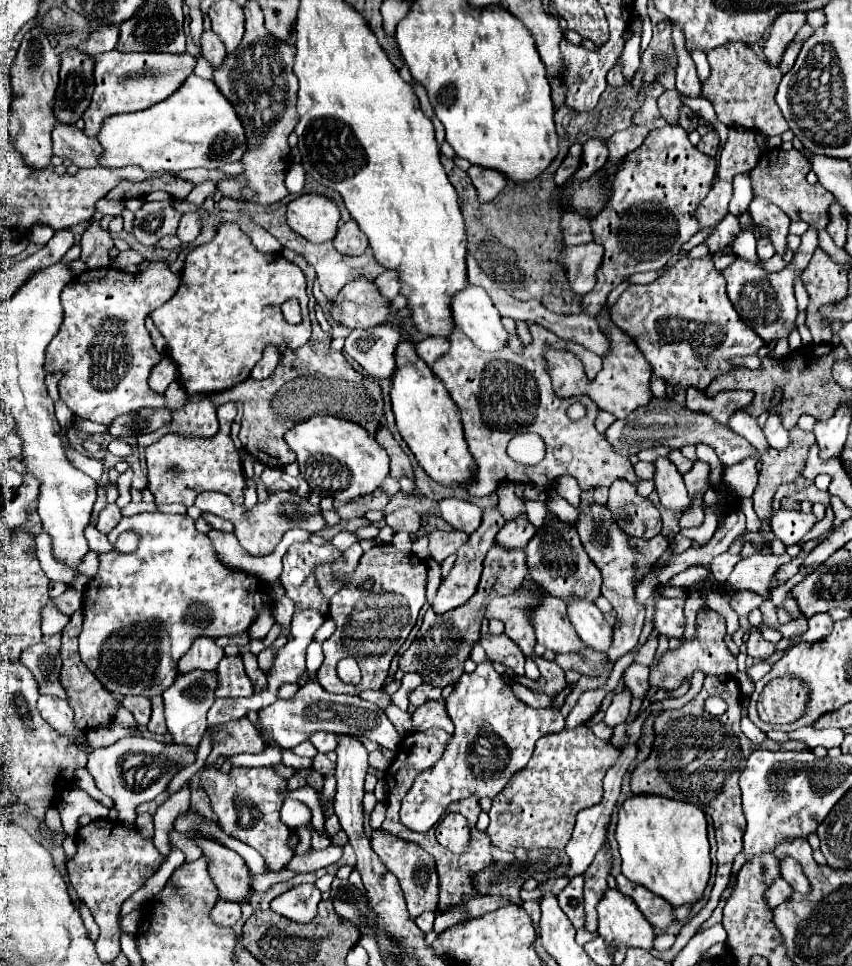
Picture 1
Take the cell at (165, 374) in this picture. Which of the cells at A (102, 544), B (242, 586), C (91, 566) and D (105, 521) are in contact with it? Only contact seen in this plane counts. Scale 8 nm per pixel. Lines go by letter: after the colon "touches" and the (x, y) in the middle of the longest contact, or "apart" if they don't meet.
A: apart
B: apart
C: apart
D: apart

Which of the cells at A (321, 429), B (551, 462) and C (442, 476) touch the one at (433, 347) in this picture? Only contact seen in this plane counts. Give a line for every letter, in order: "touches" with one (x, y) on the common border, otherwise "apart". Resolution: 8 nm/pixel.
A: apart
B: touches (443, 354)
C: touches (419, 356)

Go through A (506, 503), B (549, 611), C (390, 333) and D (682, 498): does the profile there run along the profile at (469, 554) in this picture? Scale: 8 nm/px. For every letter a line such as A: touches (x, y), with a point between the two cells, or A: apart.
A: touches (500, 513)
B: apart
C: apart
D: apart

